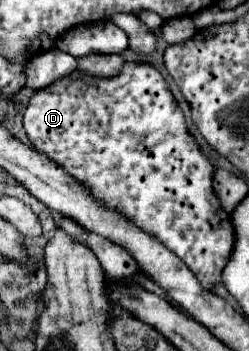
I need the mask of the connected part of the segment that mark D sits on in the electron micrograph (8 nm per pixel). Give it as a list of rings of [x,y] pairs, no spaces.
[[[127,64],[123,66],[121,74],[119,76],[113,76],[113,78],[95,78],[95,76],[89,76],[85,72],[71,72],[69,76],[65,76],[63,80],[57,80],[55,84],[49,84],[47,88],[41,88],[39,92],[33,94],[33,98],[29,100],[29,106],[25,110],[25,116],[23,116],[23,126],[25,126],[25,132],[29,136],[29,140],[33,142],[33,146],[41,152],[45,152],[51,160],[55,160],[57,164],[61,164],[73,178],[77,178],[79,182],[83,182],[101,202],[105,202],[107,208],[119,212],[127,220],[131,220],[136,226],[141,226],[143,230],[149,230],[151,236],[159,238],[165,246],[169,246],[169,250],[173,250],[189,268],[191,272],[197,276],[197,280],[201,282],[203,288],[211,290],[213,284],[221,282],[221,270],[225,268],[227,260],[229,260],[229,254],[231,254],[231,248],[233,248],[233,226],[231,226],[231,218],[229,214],[221,208],[215,192],[213,192],[213,166],[211,162],[203,156],[199,144],[195,142],[195,138],[187,132],[187,126],[185,126],[185,118],[183,118],[183,112],[179,110],[169,86],[165,84],[163,76],[149,64]]]

